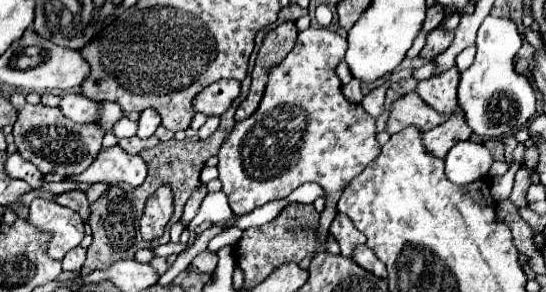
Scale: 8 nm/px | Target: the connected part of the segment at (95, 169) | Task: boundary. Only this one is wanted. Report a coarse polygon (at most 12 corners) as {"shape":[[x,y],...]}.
{"shape":[[119,145],[101,149],[65,183],[141,185],[147,167]]}

